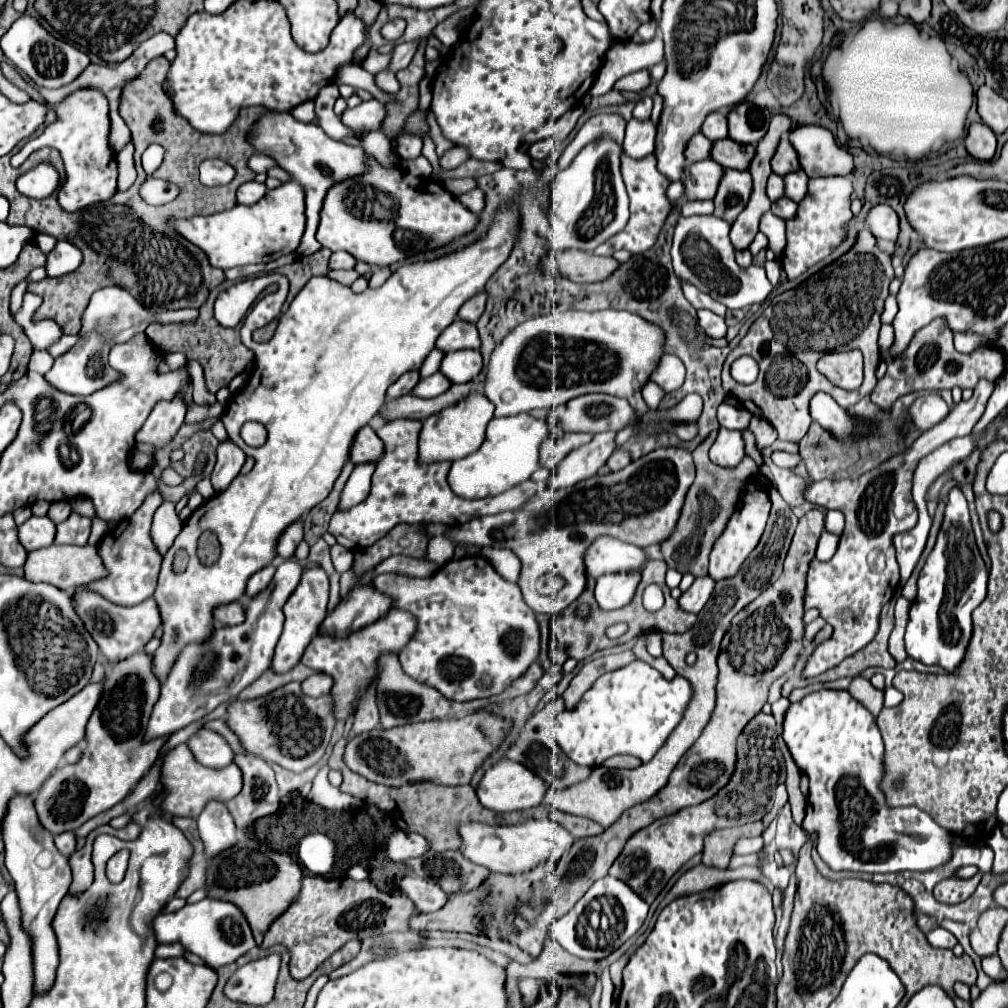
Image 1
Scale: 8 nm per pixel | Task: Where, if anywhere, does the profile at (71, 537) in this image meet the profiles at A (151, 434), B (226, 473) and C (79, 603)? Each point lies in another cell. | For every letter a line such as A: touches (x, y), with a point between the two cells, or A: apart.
A: apart
B: apart
C: apart

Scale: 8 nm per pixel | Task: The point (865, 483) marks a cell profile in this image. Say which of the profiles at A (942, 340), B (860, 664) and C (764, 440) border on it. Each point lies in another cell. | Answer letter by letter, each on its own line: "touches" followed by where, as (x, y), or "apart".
A: touches (981, 381)
B: touches (865, 644)
C: apart

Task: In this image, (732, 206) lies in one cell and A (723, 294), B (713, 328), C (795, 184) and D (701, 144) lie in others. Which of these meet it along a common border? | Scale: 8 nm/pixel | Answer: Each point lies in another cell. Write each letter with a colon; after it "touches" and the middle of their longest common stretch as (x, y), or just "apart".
A: touches (722, 218)
B: apart
C: apart
D: apart

